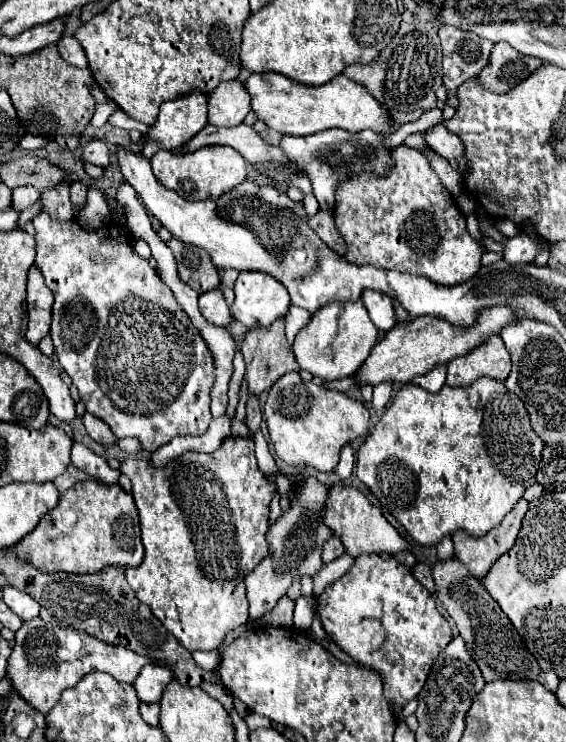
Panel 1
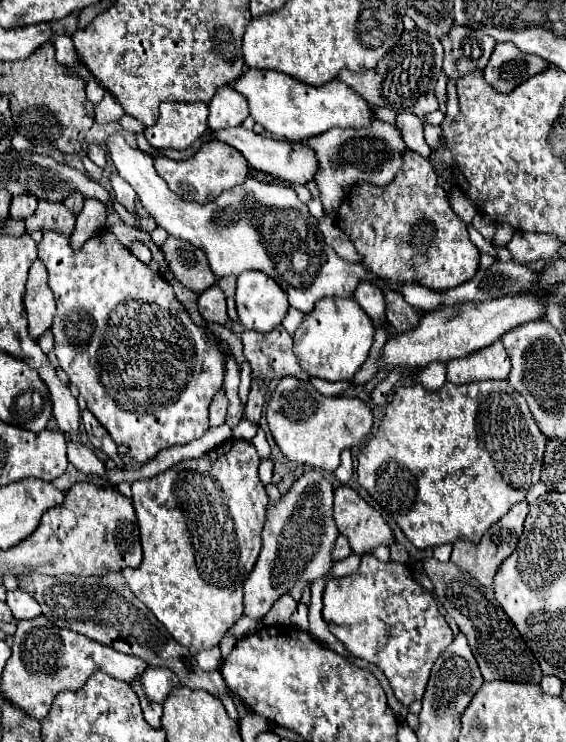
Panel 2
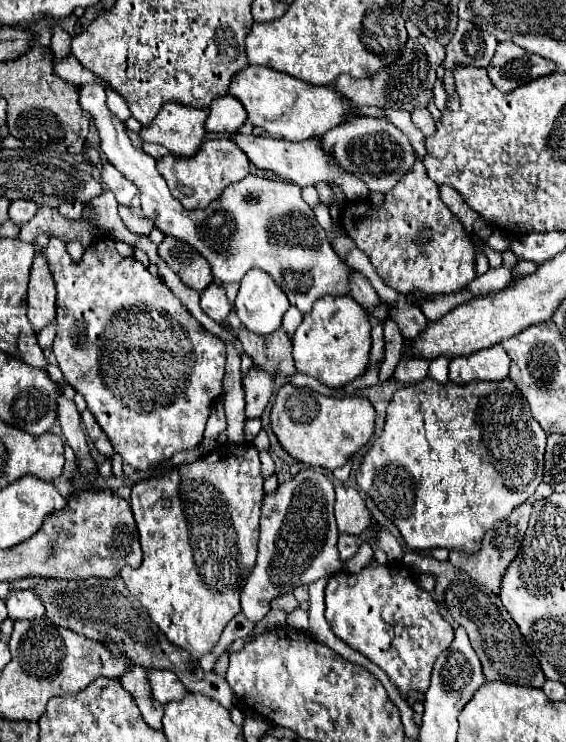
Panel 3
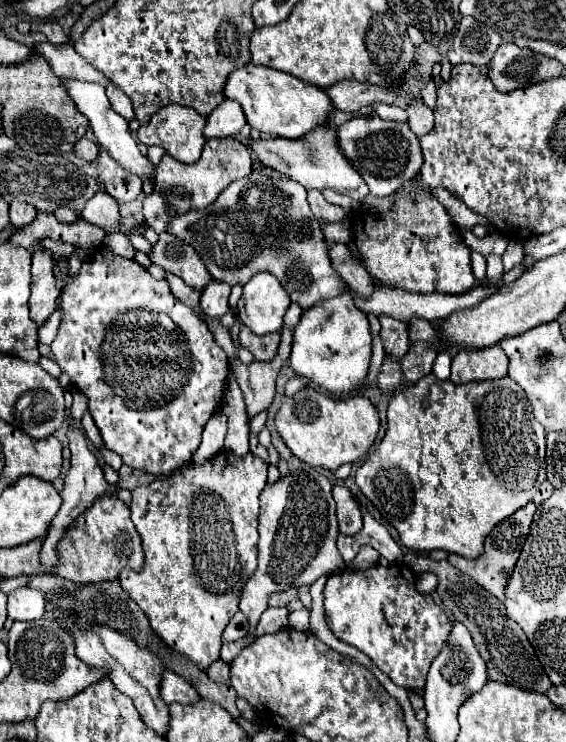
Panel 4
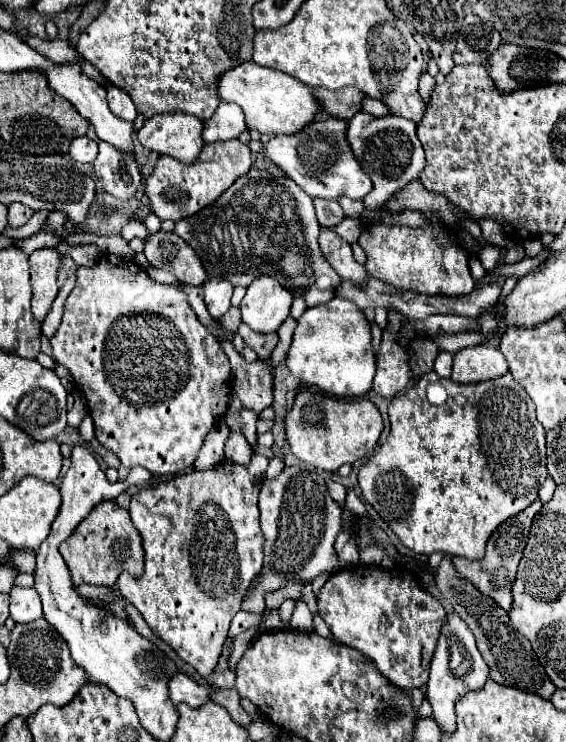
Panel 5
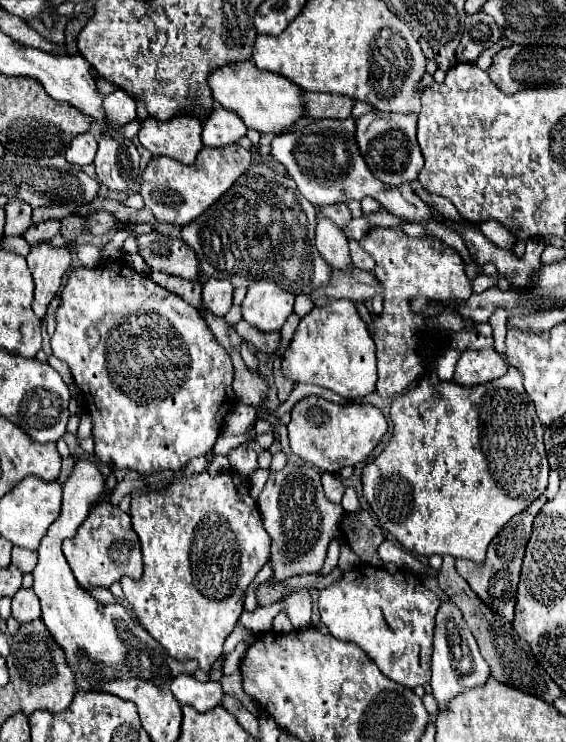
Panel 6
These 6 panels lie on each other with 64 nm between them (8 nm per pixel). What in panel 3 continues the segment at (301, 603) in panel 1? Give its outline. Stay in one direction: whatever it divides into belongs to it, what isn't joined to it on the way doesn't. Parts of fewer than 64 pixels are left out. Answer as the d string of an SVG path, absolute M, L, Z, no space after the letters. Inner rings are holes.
M296 608L296 610L290 614L290 626L306 632L306 630L308 630L308 614L306 614L306 610Z

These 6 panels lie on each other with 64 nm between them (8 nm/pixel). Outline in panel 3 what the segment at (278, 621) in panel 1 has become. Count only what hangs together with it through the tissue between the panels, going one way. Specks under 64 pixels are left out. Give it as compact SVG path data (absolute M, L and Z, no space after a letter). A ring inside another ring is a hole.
M292 592L282 594L282 596L278 596L278 598L272 600L272 608L274 608L274 610L284 610L286 614L290 614L292 610L296 610L298 606L300 606L300 604L298 604L298 600L294 598Z

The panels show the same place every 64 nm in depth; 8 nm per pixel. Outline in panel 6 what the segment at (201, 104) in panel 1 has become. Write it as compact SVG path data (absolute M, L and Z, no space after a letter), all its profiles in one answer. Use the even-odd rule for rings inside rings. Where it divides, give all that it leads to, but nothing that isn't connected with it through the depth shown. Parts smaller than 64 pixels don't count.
M176 116L176 118L170 118L166 122L146 118L142 122L140 132L138 132L138 140L154 156L170 156L170 158L174 158L182 164L194 164L196 154L204 146L202 140L200 140L200 134L202 134L202 120L198 120L196 116Z

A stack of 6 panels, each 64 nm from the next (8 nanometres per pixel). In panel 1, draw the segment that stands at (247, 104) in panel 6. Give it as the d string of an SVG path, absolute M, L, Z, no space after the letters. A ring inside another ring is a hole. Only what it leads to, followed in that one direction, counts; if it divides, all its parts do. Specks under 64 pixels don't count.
M262 72L262 74L248 76L246 90L252 98L252 110L256 112L256 116L264 120L266 126L274 128L280 134L308 136L328 128L342 128L348 132L374 130L374 132L390 134L394 126L390 112L362 84L350 80L344 74L320 86L306 86L282 74Z

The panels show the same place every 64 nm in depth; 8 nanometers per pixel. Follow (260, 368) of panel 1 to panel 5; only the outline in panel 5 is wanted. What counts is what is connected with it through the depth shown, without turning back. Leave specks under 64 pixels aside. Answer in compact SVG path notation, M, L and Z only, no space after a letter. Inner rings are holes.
M240 324L238 334L244 338L244 344L250 346L250 348L258 354L258 358L262 358L262 360L270 358L274 346L278 344L278 334L276 334L276 332L270 332L270 334L258 334L258 332L250 330L246 324Z

